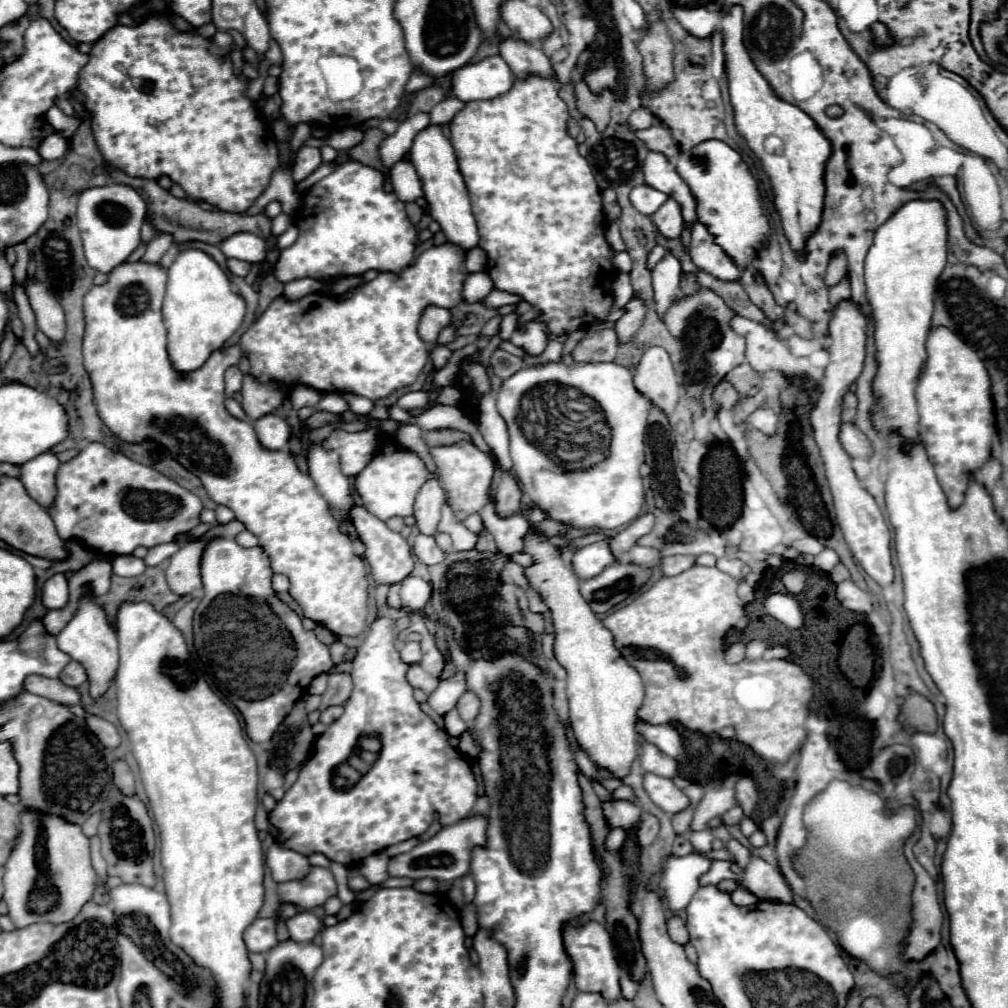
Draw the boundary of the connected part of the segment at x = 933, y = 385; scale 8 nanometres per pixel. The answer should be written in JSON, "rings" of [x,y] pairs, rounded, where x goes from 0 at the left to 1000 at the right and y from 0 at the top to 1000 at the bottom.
{"rings":[[[938,324],[923,328],[919,338],[921,358],[909,384],[913,412],[913,439],[919,443],[931,479],[940,493],[942,505],[950,505],[962,481],[962,473],[978,459],[986,434],[986,400],[982,392],[982,372],[974,356],[950,332]]]}

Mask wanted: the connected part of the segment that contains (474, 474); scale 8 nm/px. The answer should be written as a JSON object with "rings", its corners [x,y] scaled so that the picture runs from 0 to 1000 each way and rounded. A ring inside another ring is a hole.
{"rings":[[[466,438],[452,439],[448,443],[433,443],[429,447],[429,453],[431,453],[431,457],[437,465],[437,475],[440,479],[440,485],[444,487],[444,493],[448,495],[448,499],[452,503],[450,505],[452,513],[476,507],[480,503],[482,495],[484,495],[482,489],[484,489],[486,475],[488,475],[488,469],[490,469],[488,453],[478,449],[476,445],[472,445],[470,439],[466,439]]]}

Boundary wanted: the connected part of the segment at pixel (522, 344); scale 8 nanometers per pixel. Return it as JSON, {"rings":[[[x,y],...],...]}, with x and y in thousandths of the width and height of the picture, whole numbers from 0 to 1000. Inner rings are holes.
{"rings":[[[526,318],[518,324],[514,324],[510,328],[510,332],[506,334],[506,338],[512,344],[520,346],[524,352],[536,352],[544,342],[544,330],[542,330],[542,324],[538,320]]]}

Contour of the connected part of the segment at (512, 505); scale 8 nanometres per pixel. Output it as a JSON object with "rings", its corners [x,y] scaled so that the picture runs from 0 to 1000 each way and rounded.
{"rings":[[[498,469],[498,479],[496,479],[496,485],[492,489],[490,503],[492,503],[492,511],[498,513],[498,515],[502,515],[504,511],[514,509],[514,505],[516,505],[516,487],[512,483],[510,471]]]}

